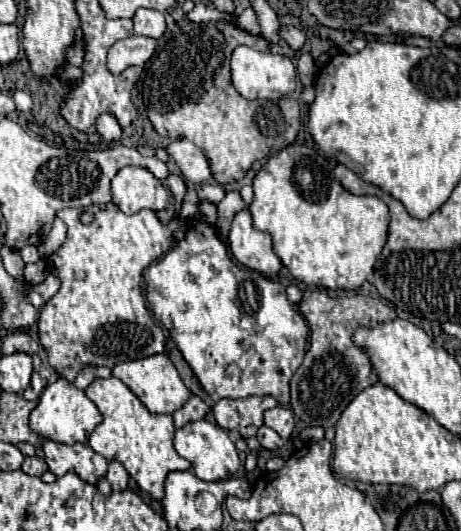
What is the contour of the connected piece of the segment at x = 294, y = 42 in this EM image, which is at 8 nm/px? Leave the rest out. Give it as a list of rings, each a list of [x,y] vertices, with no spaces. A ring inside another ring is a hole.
[[[281,26],[279,34],[285,38],[285,42],[291,46],[291,50],[299,52],[305,46],[305,34],[295,26]]]

